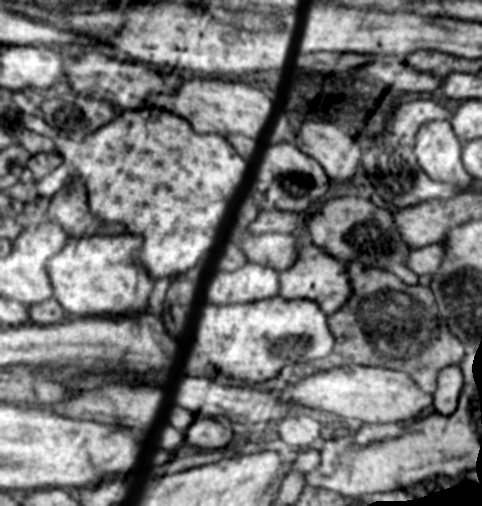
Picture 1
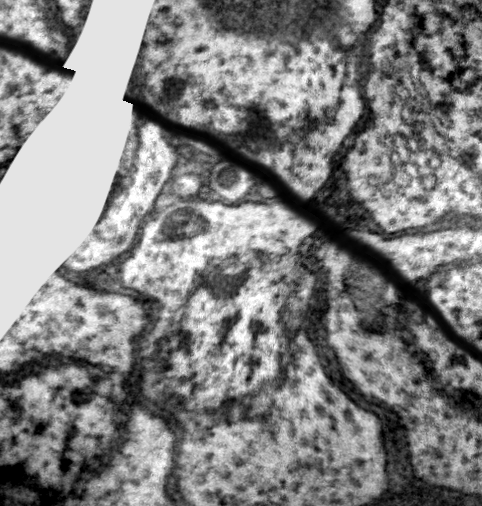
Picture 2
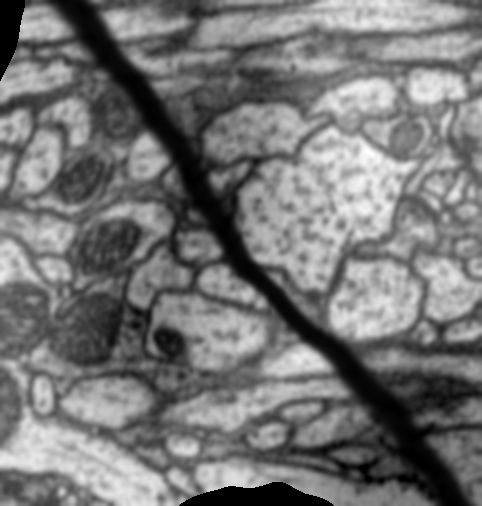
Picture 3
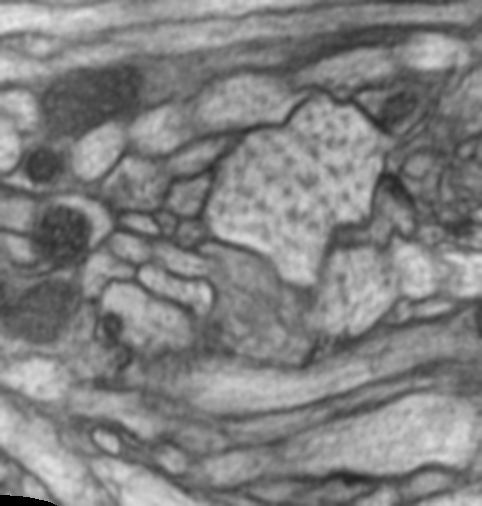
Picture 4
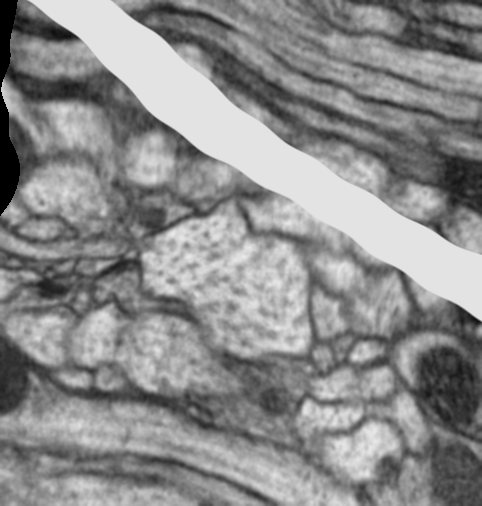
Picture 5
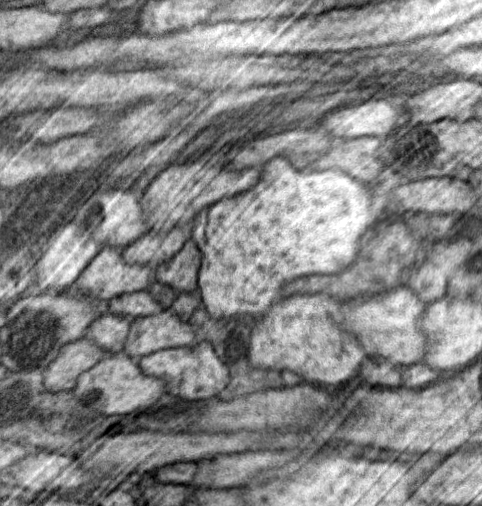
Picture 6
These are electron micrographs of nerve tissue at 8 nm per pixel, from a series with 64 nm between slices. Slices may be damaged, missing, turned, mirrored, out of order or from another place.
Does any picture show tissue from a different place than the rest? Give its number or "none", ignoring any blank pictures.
2

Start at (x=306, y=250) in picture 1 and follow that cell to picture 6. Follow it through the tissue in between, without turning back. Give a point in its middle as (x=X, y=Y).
(x=76, y=357)

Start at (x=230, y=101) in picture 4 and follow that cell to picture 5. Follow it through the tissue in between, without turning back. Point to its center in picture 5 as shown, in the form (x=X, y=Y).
(x=335, y=162)

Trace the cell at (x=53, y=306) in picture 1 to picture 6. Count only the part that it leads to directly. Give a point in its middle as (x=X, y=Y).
(x=377, y=373)

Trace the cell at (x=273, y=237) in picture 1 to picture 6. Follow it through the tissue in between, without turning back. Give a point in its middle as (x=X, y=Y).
(x=110, y=331)

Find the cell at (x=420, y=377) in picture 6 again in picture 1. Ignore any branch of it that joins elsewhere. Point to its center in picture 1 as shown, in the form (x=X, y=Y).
(x=12, y=313)

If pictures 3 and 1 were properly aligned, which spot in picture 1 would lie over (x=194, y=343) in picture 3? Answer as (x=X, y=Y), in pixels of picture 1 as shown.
(x=277, y=342)

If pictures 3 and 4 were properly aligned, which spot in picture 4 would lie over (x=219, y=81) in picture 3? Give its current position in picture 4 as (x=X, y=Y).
(x=224, y=45)

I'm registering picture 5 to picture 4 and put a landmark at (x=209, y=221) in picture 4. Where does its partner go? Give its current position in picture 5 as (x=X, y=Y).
(x=305, y=338)

